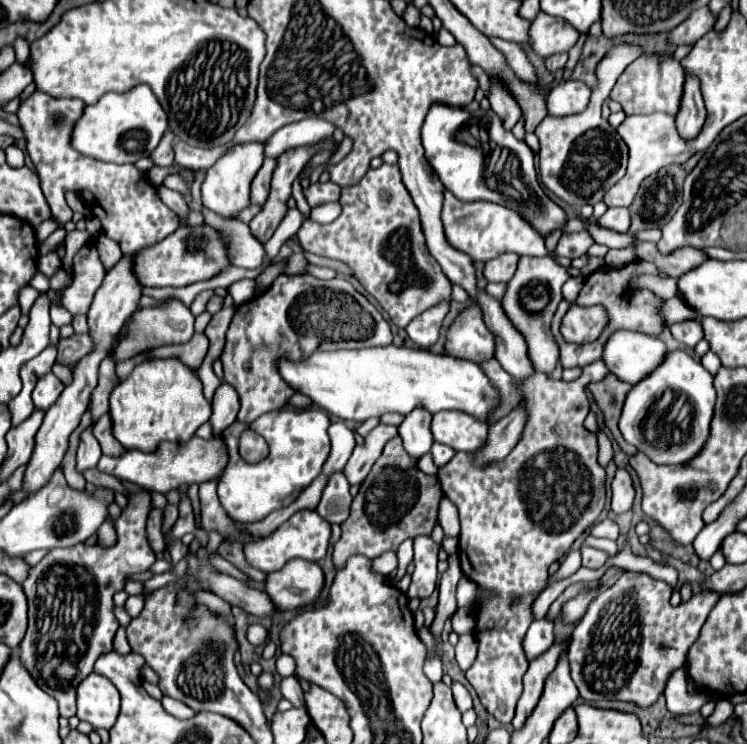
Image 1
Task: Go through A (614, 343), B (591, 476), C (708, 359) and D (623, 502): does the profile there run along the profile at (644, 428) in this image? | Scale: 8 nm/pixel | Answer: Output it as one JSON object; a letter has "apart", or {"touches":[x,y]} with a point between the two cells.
{"A":{"touches":[653,370]},"B":"apart","C":{"touches":[705,368]},"D":"apart"}

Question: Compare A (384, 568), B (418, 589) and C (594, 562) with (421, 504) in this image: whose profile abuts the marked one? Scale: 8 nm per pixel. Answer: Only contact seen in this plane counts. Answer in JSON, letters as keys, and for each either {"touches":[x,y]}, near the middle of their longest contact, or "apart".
{"A":{"touches":[384,553]},"B":{"touches":[422,534]},"C":"apart"}

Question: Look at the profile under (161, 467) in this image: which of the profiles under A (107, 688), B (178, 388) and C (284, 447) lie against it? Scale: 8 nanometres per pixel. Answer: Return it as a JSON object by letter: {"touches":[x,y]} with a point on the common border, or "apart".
{"A":"apart","B":{"touches":[159,445]},"C":{"touches":[228,456]}}

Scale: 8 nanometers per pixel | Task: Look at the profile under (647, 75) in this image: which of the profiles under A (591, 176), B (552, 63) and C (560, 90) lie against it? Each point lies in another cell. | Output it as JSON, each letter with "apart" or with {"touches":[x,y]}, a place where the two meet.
{"A":{"touches":[621,74]},"B":"apart","C":"apart"}

